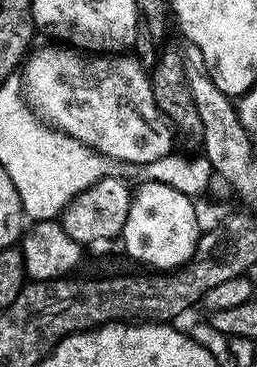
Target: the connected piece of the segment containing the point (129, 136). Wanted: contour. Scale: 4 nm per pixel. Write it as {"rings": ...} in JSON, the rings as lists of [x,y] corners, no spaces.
{"rings":[[[62,44],[50,45],[54,46],[46,46],[38,51],[35,49],[24,62],[24,97],[42,121],[80,140],[99,154],[121,162],[135,162],[142,166],[152,160],[160,160],[160,156],[171,154],[175,149],[175,131],[170,121],[160,112],[154,99],[154,85],[150,82],[150,74],[138,58],[126,52],[95,54],[67,48]]]}

